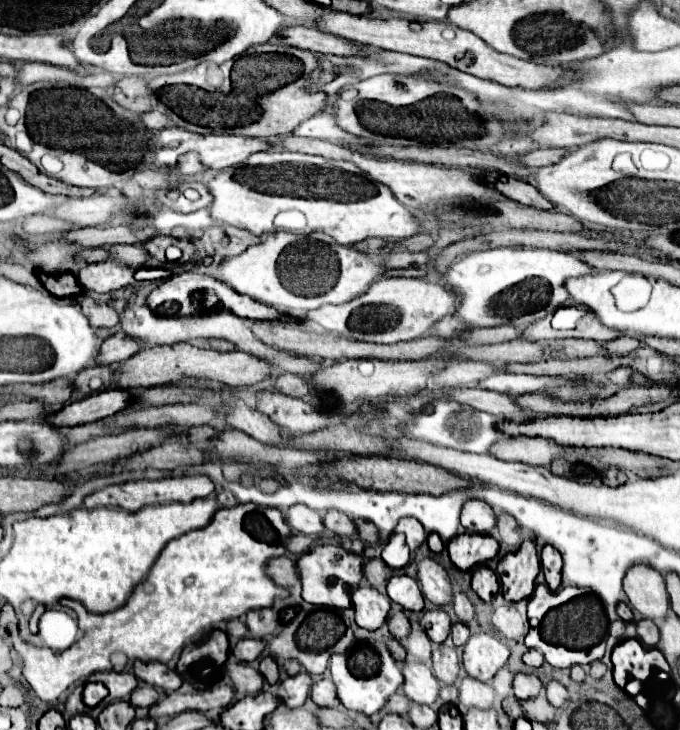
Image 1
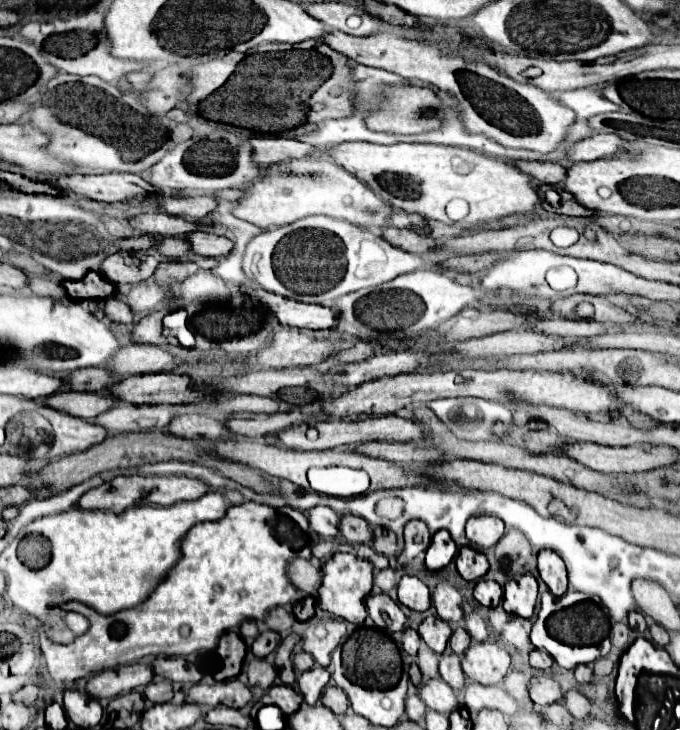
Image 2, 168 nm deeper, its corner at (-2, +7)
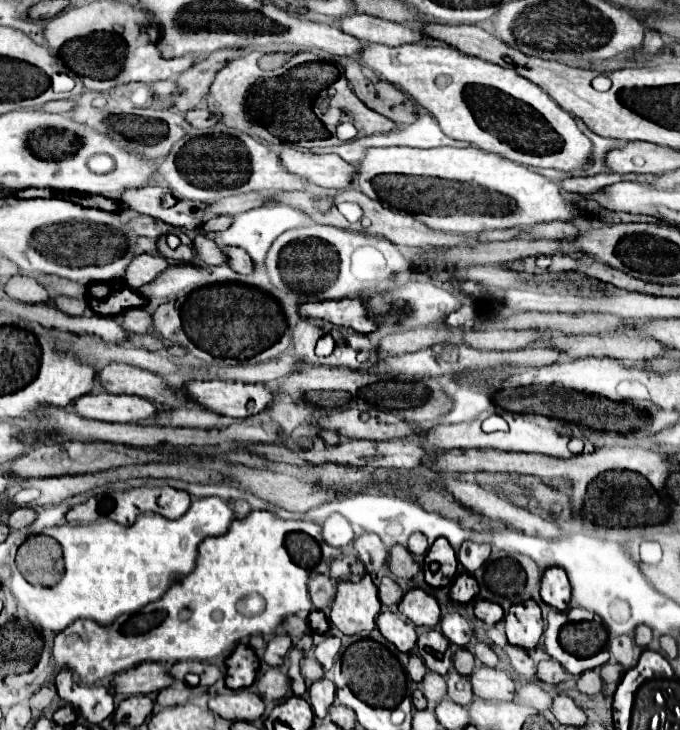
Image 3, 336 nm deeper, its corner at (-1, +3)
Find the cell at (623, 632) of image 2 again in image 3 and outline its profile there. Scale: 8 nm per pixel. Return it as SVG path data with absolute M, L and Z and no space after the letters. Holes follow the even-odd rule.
M617 636L609 642L609 652L615 656L615 660L623 666L623 668L633 668L633 664L637 664L642 649L635 644L633 638L629 636Z

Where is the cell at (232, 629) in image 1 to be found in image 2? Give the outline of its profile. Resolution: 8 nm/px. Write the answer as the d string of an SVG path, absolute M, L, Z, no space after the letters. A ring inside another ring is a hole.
M246 620L240 626L240 634L242 634L242 638L246 638L246 642L252 642L260 634L260 630L258 630L258 626L256 626L254 620Z

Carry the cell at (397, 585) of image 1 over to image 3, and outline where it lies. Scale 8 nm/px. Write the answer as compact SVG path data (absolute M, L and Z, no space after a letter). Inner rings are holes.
M421 588L409 590L399 602L399 612L417 626L437 626L441 612L437 600Z

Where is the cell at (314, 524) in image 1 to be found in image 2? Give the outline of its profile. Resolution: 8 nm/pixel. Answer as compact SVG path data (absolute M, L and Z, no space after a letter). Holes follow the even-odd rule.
M316 506L308 512L308 520L310 520L310 528L314 532L318 532L322 538L336 538L338 532L338 524L340 524L340 516L328 508L328 506Z

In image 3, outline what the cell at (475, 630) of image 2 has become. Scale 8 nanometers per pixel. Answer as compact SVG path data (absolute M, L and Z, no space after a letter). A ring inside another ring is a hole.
M473 642L473 654L475 654L475 658L479 660L479 662L483 662L485 666L497 666L497 654L493 652L493 648L489 646L489 644L485 644L485 642Z

